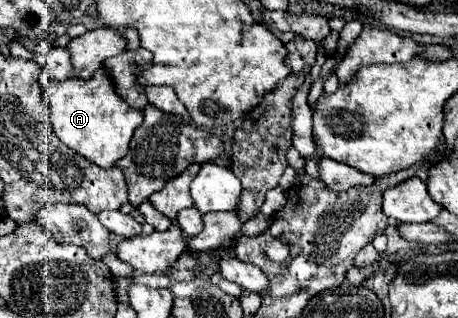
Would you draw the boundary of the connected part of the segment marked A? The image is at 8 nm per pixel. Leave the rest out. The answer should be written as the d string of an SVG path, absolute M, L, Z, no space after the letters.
M106 68L96 70L90 80L68 78L66 82L48 82L44 100L50 108L50 122L56 136L68 148L82 154L100 168L112 168L116 160L126 156L132 134L144 120L142 110L130 108L118 96L114 82L110 82L110 74L106 74Z

